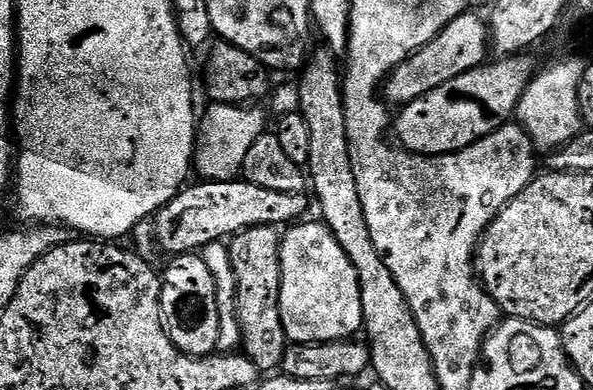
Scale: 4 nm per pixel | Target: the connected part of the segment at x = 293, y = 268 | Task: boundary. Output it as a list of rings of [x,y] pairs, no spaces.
[[[298,221],[289,228],[290,232],[282,235],[282,244],[280,245],[280,317],[286,330],[286,338],[290,343],[336,343],[341,344],[342,339],[353,340],[354,334],[362,331],[362,310],[360,309],[360,281],[356,277],[356,269],[352,261],[348,261],[348,253],[340,249],[340,241],[336,241],[334,234],[327,229],[326,224],[321,221],[315,223],[306,223],[307,221]]]

